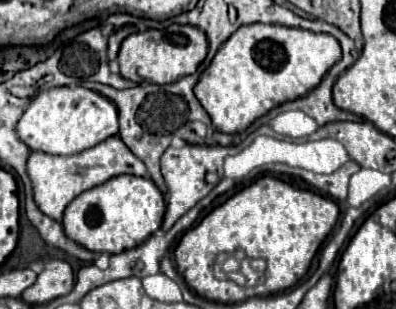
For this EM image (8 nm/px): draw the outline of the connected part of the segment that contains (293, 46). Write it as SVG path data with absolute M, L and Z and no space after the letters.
M249 24L249 26L241 26L219 48L211 64L201 74L195 86L195 96L201 102L201 106L207 110L213 126L219 132L235 134L249 128L253 120L267 114L271 108L309 94L327 74L327 70L339 60L341 60L341 46L331 34L315 34L311 30L289 28L279 24Z

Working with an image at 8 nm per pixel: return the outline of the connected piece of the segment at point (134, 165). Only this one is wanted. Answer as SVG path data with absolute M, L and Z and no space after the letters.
M111 136L103 142L99 142L97 146L87 148L79 154L71 154L71 156L53 156L53 154L45 154L45 152L31 152L29 162L27 162L27 174L33 182L33 194L35 194L35 202L37 202L39 210L59 222L67 204L81 192L85 192L93 186L99 186L119 174L147 176L147 170L145 170L145 164L135 154L131 154L131 150L121 142L119 136Z

